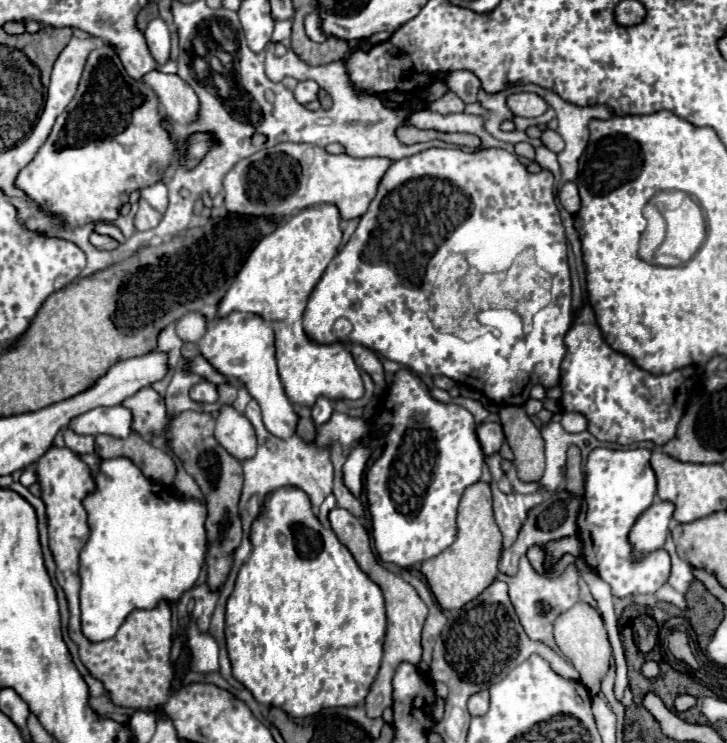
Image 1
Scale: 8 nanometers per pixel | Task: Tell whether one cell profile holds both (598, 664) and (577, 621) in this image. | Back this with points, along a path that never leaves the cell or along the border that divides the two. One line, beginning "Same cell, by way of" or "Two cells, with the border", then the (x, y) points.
Same cell, by way of (592, 642)

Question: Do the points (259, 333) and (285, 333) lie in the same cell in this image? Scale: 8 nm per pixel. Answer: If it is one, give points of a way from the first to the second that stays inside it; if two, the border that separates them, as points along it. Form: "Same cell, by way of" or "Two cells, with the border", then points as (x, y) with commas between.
Two cells, with the border (252, 309), (274, 331), (275, 357), (280, 380), (284, 385), (288, 400), (298, 409)

